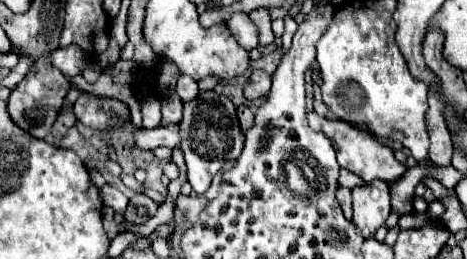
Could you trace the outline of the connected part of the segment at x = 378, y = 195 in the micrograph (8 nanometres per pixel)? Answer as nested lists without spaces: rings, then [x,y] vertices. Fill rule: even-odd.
[[[370,182],[364,188],[352,190],[352,224],[358,228],[362,238],[374,236],[384,226],[390,214],[388,186],[382,182]]]

